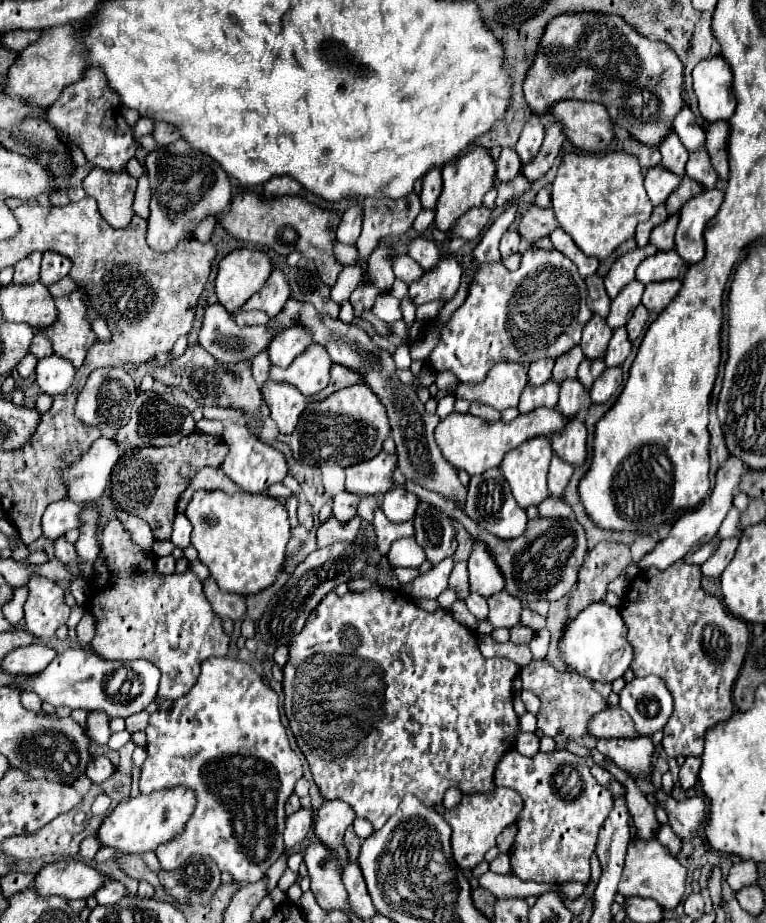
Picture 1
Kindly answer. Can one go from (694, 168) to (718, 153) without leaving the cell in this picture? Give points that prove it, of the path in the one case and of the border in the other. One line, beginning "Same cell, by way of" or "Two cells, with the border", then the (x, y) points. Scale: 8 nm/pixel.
Two cells, with the border (705, 148), (706, 151), (708, 151), (709, 153), (714, 169), (718, 172), (719, 175), (719, 183), (717, 184), (717, 188)

